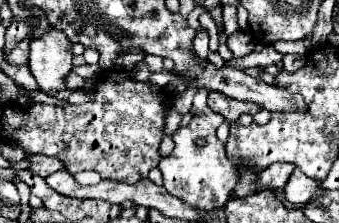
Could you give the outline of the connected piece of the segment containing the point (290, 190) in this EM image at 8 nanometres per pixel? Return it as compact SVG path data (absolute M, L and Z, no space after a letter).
M294 171L288 185L284 187L284 197L294 205L304 205L312 199L312 195L322 187L320 181L304 175L302 171Z

